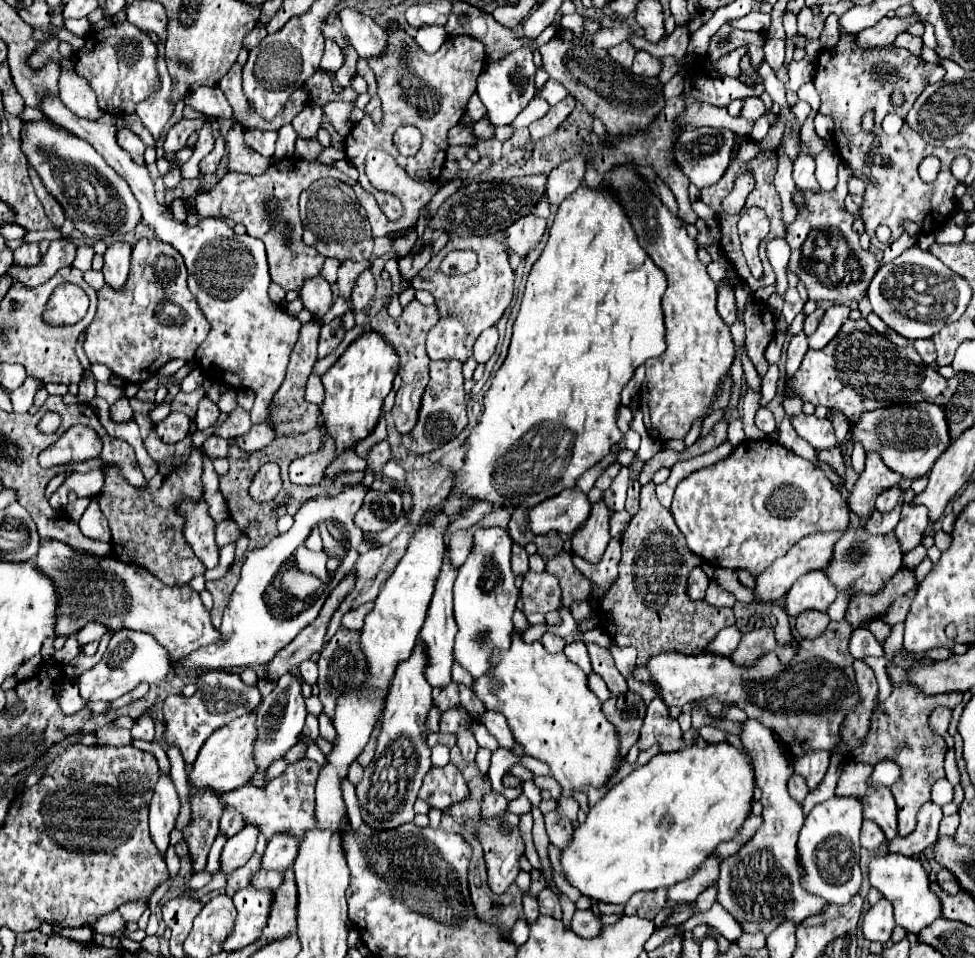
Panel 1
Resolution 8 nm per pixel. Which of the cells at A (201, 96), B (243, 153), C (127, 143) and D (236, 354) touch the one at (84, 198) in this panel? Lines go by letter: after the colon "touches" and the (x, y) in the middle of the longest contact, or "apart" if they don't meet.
A: apart
B: apart
C: apart
D: touches (112, 168)

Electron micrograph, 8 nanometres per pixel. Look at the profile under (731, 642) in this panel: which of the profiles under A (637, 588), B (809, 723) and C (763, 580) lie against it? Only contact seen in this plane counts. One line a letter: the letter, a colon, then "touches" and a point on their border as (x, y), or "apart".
A: touches (715, 635)
B: touches (717, 654)
C: apart

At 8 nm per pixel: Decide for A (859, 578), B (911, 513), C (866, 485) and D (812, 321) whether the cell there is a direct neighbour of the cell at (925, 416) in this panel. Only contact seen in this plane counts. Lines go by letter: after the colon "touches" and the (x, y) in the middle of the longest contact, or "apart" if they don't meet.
A: apart
B: apart
C: touches (884, 463)
D: apart

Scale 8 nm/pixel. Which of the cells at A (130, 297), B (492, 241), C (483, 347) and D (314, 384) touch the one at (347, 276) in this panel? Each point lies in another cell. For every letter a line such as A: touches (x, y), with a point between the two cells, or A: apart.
A: apart
B: apart
C: apart
D: apart

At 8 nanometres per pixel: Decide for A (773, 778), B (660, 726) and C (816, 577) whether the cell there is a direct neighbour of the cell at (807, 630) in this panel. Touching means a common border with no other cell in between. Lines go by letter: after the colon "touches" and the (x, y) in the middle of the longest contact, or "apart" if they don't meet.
A: apart
B: apart
C: touches (809, 610)

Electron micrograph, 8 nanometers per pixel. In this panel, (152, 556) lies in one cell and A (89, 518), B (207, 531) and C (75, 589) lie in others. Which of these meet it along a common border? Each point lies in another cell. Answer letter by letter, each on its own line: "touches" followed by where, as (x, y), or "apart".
A: touches (105, 517)
B: touches (183, 530)
C: touches (149, 572)

